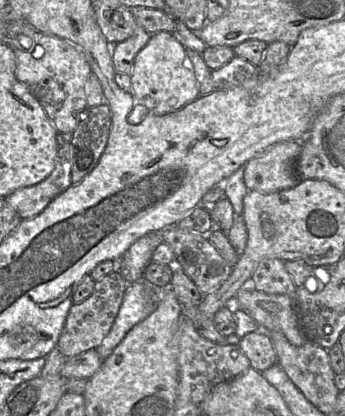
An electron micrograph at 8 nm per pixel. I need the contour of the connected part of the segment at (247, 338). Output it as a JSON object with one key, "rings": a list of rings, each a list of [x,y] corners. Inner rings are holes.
{"rings":[[[266,331],[248,333],[240,338],[238,344],[249,359],[250,367],[257,371],[263,372],[277,364],[275,347]]]}

